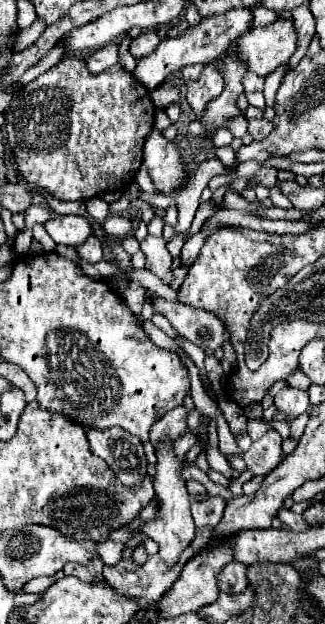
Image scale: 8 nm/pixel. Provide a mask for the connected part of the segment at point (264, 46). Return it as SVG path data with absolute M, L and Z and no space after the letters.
M278 17L266 27L252 27L236 39L232 51L248 71L266 77L288 63L296 51L296 31L292 23L294 21Z

